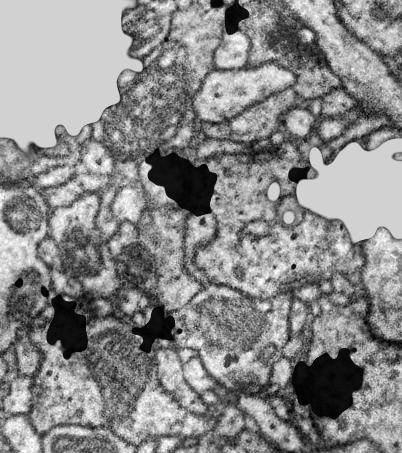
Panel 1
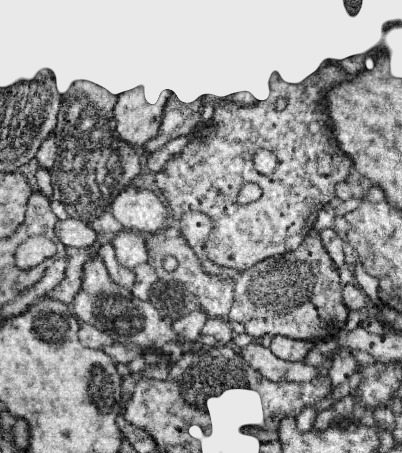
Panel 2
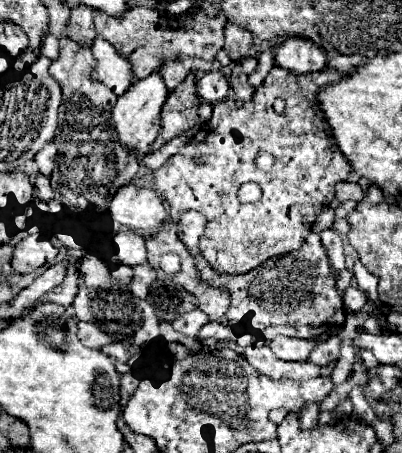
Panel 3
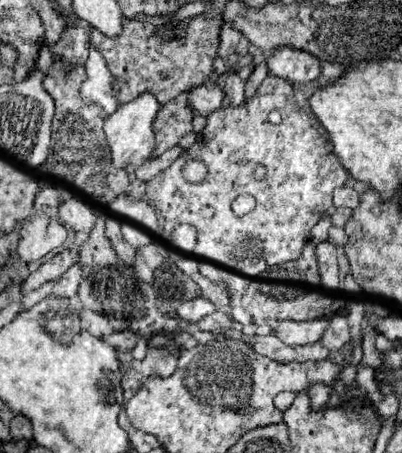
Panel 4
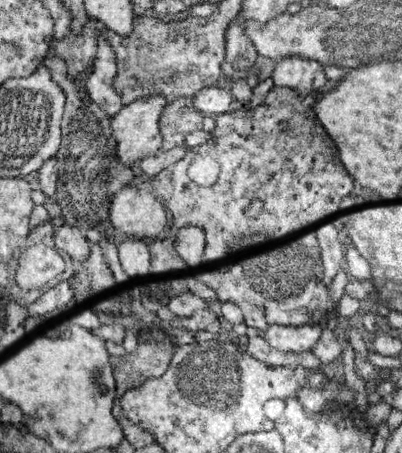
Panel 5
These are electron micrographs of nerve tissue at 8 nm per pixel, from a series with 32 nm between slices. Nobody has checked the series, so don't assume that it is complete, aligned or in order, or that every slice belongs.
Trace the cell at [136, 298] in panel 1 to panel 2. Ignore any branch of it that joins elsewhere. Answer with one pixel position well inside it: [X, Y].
[189, 327]

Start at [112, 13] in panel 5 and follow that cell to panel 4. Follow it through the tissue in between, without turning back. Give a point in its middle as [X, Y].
[96, 4]

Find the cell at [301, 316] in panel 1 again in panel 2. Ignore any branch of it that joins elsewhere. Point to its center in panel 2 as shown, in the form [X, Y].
[331, 240]

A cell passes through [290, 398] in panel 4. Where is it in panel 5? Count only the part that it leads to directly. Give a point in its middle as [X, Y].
[273, 410]

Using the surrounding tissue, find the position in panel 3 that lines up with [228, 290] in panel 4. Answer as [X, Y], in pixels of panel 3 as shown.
[223, 301]

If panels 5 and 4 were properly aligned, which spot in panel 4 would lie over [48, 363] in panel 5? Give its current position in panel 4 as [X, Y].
[57, 373]

